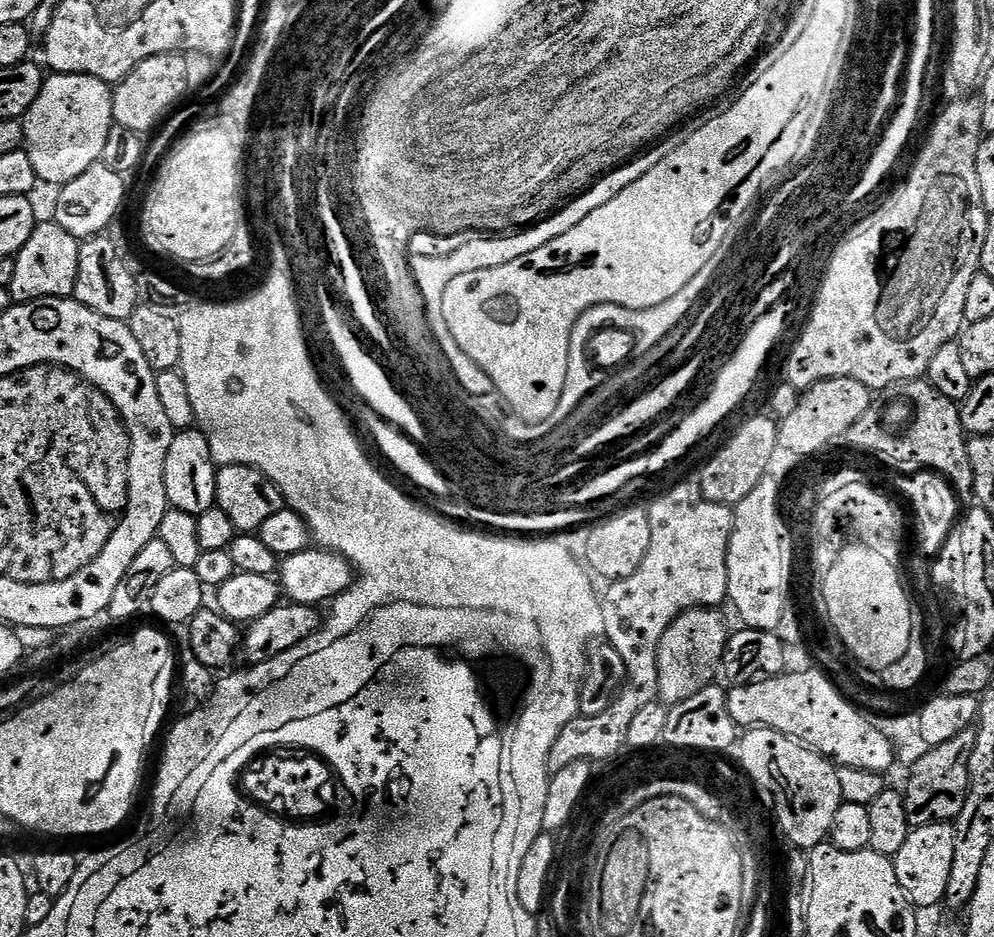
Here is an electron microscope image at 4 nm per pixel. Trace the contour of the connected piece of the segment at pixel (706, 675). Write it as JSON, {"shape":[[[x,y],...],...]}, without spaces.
{"shape":[[[694,608],[681,612],[679,618],[666,630],[656,656],[658,666],[658,696],[663,703],[675,706],[694,698],[703,688],[709,687],[721,671],[724,651],[728,645],[730,627],[710,608]]]}

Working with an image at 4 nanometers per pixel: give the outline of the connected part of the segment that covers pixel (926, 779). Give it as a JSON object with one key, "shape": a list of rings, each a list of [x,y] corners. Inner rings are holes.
{"shape":[[[972,730],[958,734],[958,738],[925,751],[925,756],[913,766],[906,791],[908,814],[913,825],[952,822],[962,814],[972,790],[970,754],[974,754],[976,738],[977,733]]]}

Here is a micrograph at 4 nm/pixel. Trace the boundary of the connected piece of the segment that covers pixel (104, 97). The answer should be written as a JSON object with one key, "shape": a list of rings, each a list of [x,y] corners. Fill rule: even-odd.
{"shape":[[[52,74],[26,115],[26,151],[41,181],[63,186],[101,163],[116,118],[113,89],[93,76]]]}

